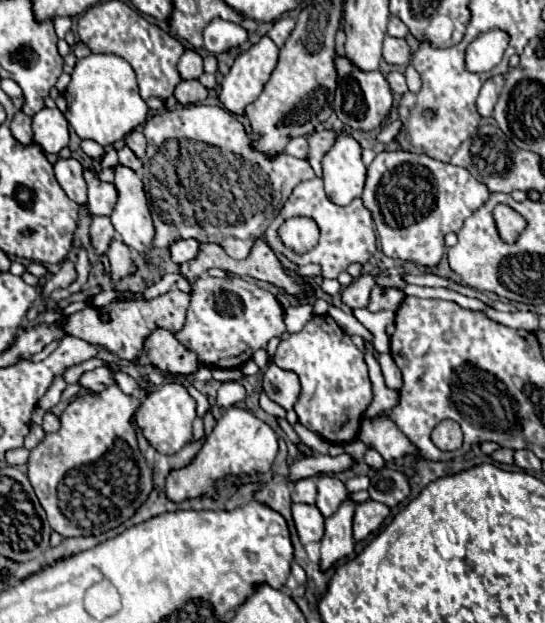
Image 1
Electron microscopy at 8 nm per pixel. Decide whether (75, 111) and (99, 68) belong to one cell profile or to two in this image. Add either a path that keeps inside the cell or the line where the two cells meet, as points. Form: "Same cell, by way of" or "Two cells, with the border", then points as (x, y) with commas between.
Same cell, by way of (90, 106), (100, 69)

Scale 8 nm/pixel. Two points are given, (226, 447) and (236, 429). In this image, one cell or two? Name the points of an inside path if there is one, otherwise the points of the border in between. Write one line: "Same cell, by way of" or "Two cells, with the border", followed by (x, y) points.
Same cell, by way of (235, 438)

